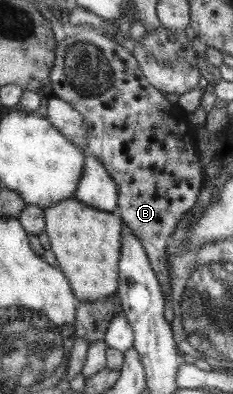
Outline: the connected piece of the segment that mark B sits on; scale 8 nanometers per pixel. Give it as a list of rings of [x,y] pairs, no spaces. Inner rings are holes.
[[[91,27],[58,42],[51,84],[51,95],[68,102],[84,118],[88,129],[85,152],[102,162],[116,182],[116,213],[140,239],[167,305],[167,244],[181,217],[199,199],[204,181],[203,166],[195,155],[194,131],[187,125],[175,125],[177,109],[144,77],[130,46],[120,45]]]

